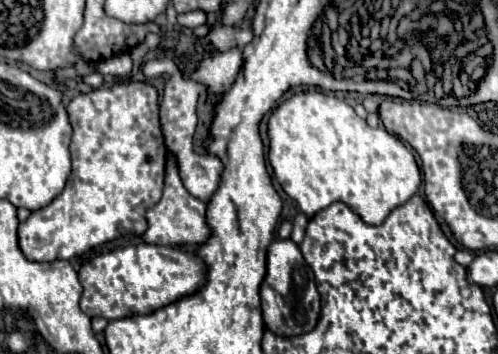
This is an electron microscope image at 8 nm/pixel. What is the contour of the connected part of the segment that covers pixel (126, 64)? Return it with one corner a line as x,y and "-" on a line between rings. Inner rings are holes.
114,56
96,66
96,72
102,76
128,76
132,72
132,62
128,56

